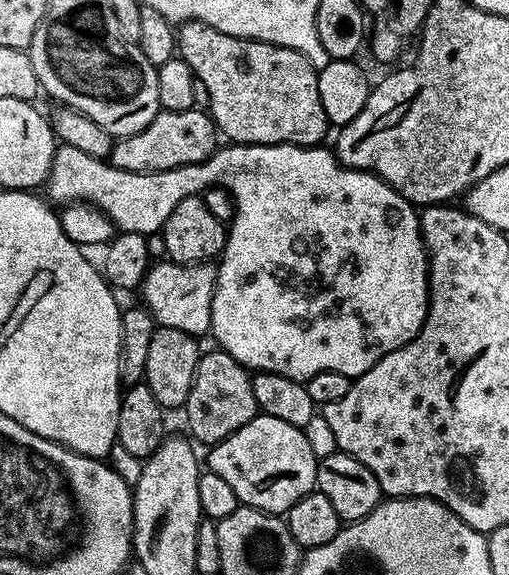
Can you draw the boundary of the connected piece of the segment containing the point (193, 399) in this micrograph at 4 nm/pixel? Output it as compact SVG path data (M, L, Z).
M212 349L199 356L193 387L184 406L189 436L197 444L217 445L250 421L246 418L246 385L250 378L249 372L222 350Z

